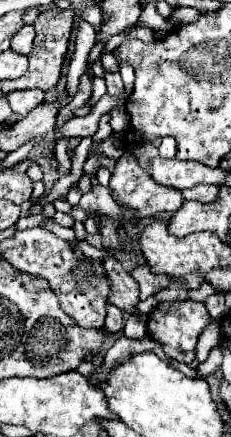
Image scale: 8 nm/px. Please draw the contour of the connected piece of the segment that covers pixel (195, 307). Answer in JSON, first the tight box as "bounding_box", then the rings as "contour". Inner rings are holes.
{"bounding_box":[147,301,209,363],"contour":[[[177,301],[177,303],[159,303],[153,309],[147,327],[149,327],[149,337],[159,341],[163,345],[163,351],[171,359],[179,363],[191,363],[195,359],[197,337],[203,333],[207,321],[209,321],[209,313],[203,301]]]}

